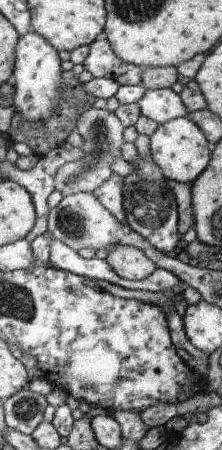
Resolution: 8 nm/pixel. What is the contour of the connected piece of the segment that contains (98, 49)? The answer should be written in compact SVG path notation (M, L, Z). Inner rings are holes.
M106 38L97 39L89 46L89 54L83 63L84 69L93 77L105 77L117 80L123 76L130 64L124 63L112 51Z

